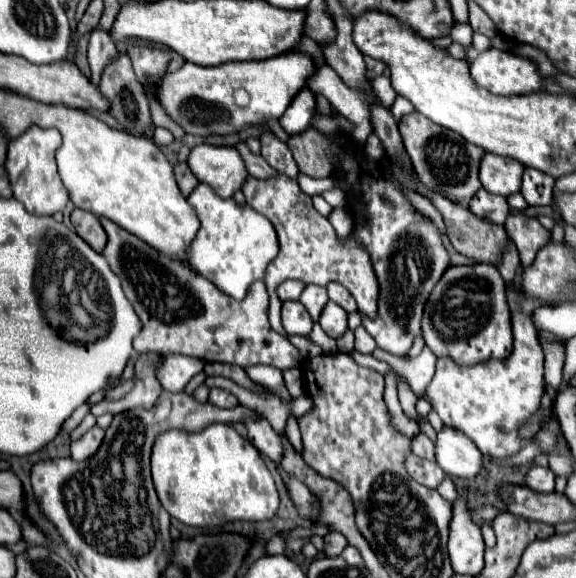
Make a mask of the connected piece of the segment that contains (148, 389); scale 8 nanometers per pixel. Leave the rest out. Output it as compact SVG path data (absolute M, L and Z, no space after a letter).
M141 354L135 358L135 376L133 376L133 390L125 394L121 400L105 402L101 400L91 408L93 416L101 416L105 412L121 414L131 408L151 408L155 406L157 398L161 396L163 388L157 380L157 364L163 356L159 354Z

